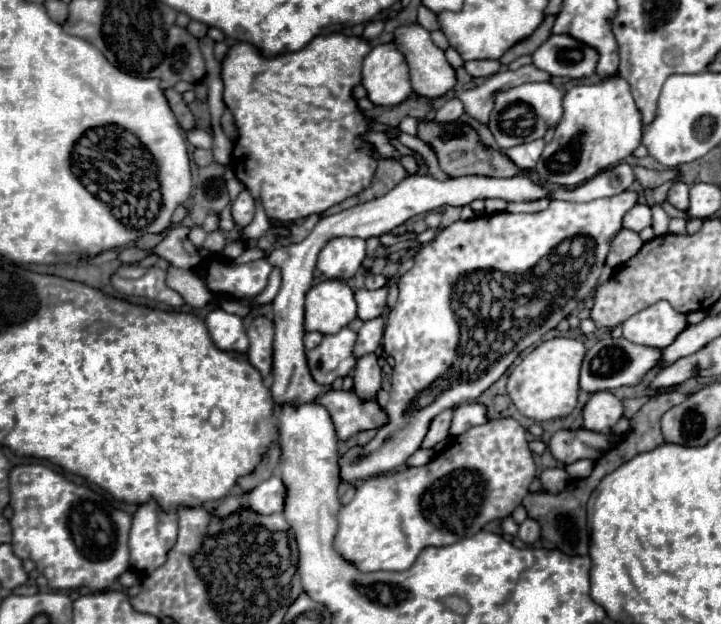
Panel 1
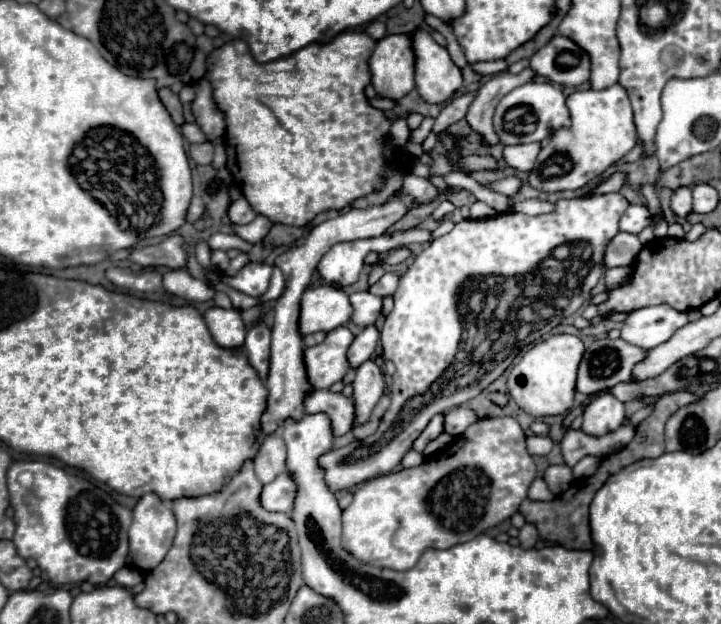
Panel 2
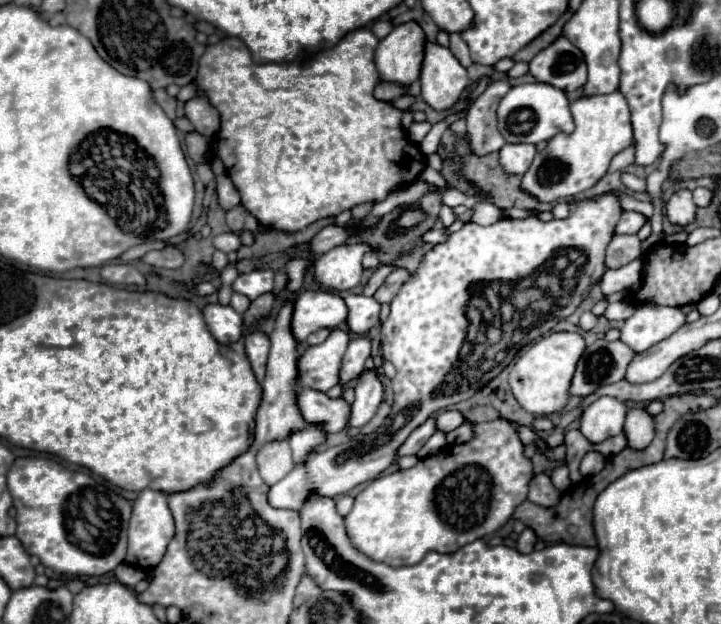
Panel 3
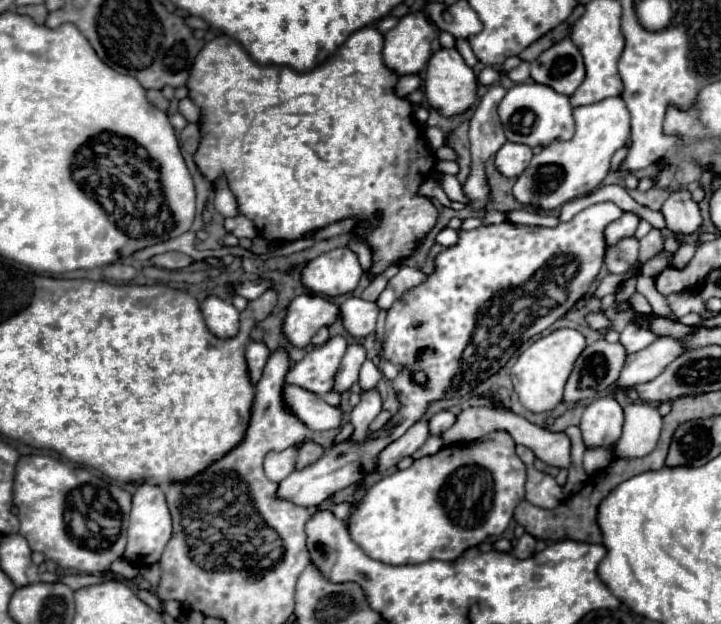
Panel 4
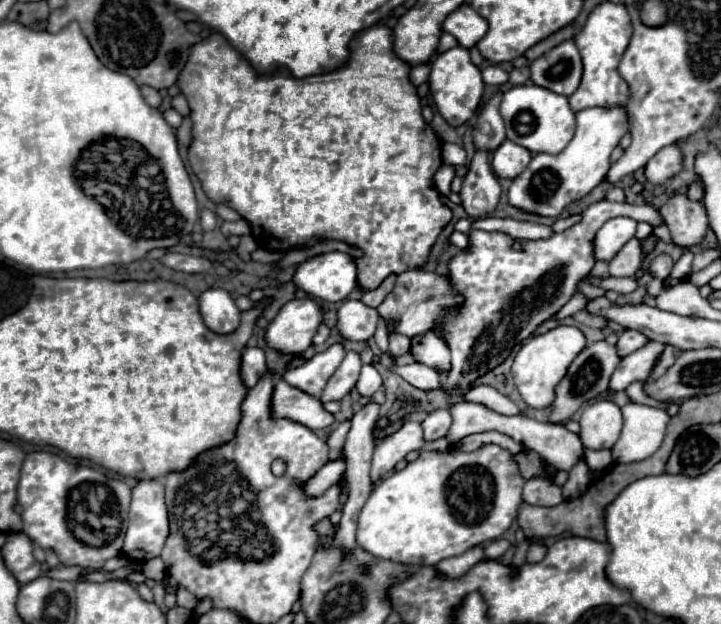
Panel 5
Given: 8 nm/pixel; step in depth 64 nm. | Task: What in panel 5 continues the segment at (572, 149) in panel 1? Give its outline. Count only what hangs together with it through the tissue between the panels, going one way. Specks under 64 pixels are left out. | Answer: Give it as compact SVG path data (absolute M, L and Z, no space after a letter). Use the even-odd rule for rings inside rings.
M586 108L576 114L576 124L574 138L560 154L536 154L530 166L512 180L508 190L508 202L512 206L520 208L522 212L558 218L570 204L582 200L604 180L610 168L610 152L618 146L618 140L628 130L628 114L624 108Z

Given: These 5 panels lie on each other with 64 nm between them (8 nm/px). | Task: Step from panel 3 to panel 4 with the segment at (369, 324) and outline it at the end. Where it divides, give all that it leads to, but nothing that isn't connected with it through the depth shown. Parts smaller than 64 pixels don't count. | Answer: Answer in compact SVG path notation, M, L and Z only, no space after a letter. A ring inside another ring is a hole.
M346 298L344 304L340 306L340 320L346 328L346 332L356 338L362 340L366 336L370 336L376 330L376 318L378 318L378 306L374 302L362 300L362 298Z

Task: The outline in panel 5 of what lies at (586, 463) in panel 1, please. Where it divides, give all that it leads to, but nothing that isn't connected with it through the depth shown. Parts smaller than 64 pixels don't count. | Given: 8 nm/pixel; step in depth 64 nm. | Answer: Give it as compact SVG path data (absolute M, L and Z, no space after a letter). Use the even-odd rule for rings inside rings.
M586 450L586 452L584 452L584 458L586 458L588 468L594 470L594 472L604 470L604 468L612 462L610 450Z

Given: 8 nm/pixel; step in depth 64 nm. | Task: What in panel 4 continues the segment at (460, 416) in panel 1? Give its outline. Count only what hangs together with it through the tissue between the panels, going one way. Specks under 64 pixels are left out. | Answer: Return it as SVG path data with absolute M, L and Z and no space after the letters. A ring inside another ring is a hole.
M438 412L428 420L430 436L442 436L452 424L456 422L456 416L452 412Z

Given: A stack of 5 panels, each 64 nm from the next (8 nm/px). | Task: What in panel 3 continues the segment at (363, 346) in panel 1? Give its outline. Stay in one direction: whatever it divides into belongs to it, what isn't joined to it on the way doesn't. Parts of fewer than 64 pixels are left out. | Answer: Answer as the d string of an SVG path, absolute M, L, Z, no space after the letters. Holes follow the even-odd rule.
M360 336L348 344L348 350L344 354L342 368L340 368L340 384L342 386L348 384L350 380L356 380L362 374L364 362L368 356L370 356L370 340L366 336Z

